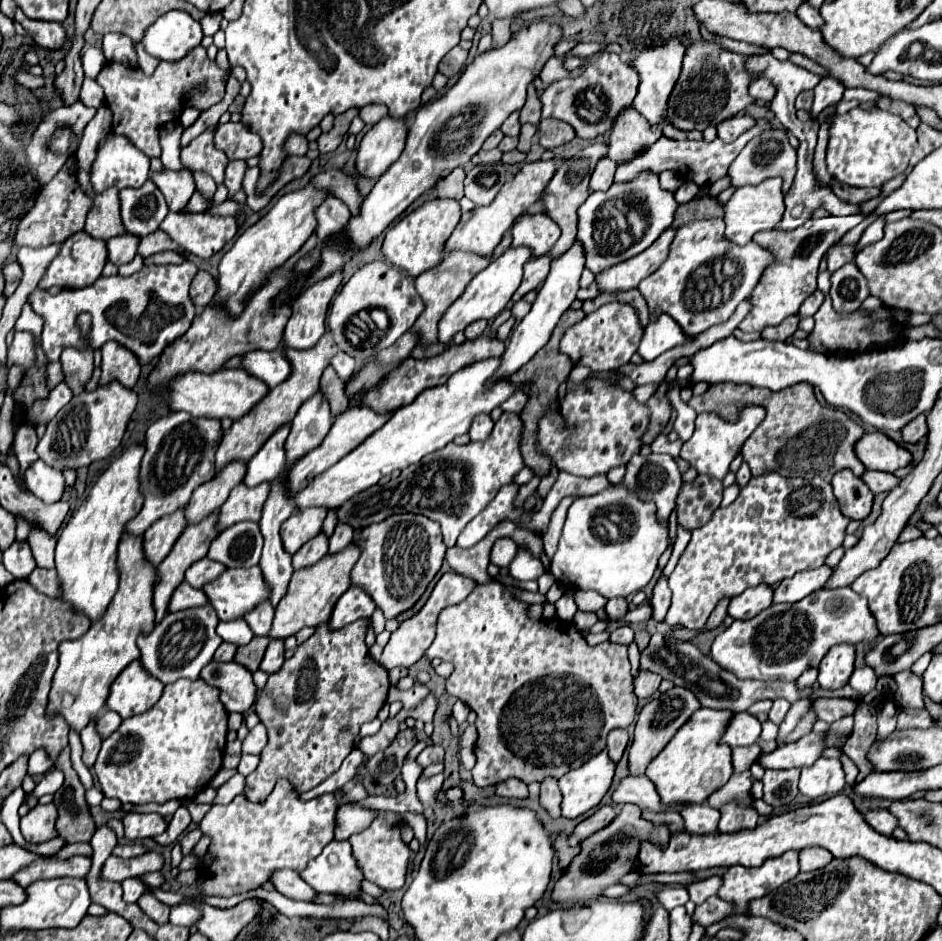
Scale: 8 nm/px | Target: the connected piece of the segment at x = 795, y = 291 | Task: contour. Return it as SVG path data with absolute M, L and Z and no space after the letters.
M849 214L849 216L825 216L825 218L811 218L803 226L799 226L793 232L781 232L777 228L759 232L753 236L753 240L759 246L765 246L773 256L775 264L765 270L761 276L761 282L755 286L751 294L753 310L747 314L747 318L741 322L743 332L761 332L767 326L781 324L787 316L797 314L803 300L817 288L817 268L821 262L821 256L843 238L845 232L855 228L865 216L863 214Z

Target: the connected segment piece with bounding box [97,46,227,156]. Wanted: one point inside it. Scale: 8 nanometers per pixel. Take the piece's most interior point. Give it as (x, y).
(140, 105)

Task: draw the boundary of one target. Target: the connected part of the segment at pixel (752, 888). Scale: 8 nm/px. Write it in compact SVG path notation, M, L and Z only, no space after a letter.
M785 852L779 858L767 858L763 866L745 868L731 866L723 874L723 886L719 896L723 900L735 902L735 912L745 914L747 902L769 894L769 890L779 888L787 880L795 878L799 872L799 852Z

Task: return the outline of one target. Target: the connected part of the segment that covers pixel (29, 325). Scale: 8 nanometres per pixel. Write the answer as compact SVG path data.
M27 302L27 304L23 306L23 312L21 312L19 320L17 320L17 330L29 330L29 332L33 332L33 334L37 336L37 340L39 340L41 326L43 326L43 322L41 322L39 314L35 314L33 308L31 308L31 304Z

